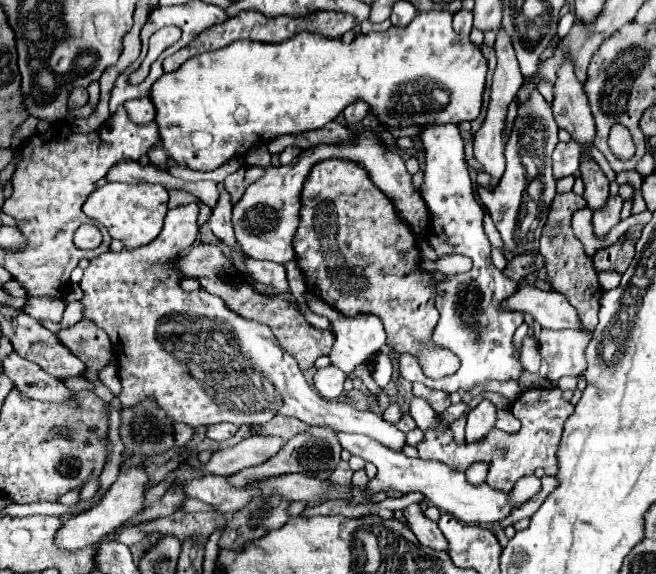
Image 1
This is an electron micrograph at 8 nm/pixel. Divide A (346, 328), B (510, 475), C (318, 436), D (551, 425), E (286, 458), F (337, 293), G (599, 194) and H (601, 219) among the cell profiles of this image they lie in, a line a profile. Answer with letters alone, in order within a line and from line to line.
A
B D
C E
F
G
H

